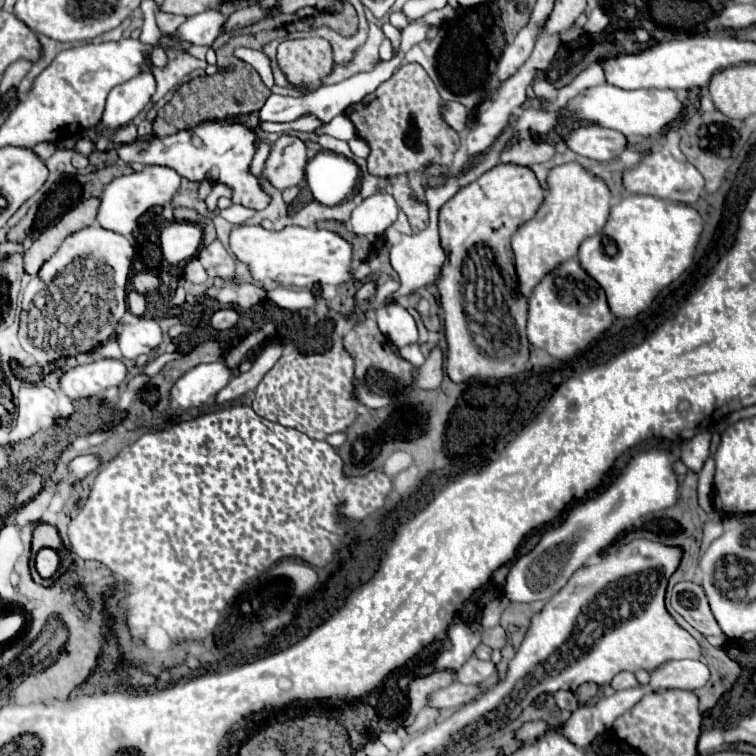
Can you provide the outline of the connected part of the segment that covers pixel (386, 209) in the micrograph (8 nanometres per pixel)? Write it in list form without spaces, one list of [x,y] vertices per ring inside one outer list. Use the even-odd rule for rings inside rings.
[[[374,193],[360,201],[354,209],[352,219],[348,221],[348,229],[364,235],[378,237],[382,235],[398,217],[398,205],[390,193]]]

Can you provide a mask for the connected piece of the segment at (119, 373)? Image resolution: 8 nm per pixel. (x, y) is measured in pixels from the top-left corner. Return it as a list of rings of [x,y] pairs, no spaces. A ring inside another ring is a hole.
[[[100,359],[88,365],[76,365],[60,377],[60,389],[70,399],[94,397],[100,391],[120,385],[128,375],[128,369],[118,359]]]

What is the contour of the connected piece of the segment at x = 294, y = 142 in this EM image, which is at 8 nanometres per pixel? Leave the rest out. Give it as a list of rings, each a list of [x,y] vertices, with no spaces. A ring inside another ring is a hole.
[[[280,135],[278,141],[272,145],[262,177],[280,191],[296,187],[304,181],[306,161],[306,145],[298,137]]]

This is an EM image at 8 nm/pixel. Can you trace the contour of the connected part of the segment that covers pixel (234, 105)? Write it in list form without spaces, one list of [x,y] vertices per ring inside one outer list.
[[[226,43],[216,51],[216,65],[218,71],[214,75],[202,75],[198,79],[192,79],[184,83],[172,97],[170,103],[166,103],[154,121],[154,135],[174,135],[182,129],[192,129],[204,121],[222,121],[232,115],[252,113],[260,109],[260,103],[270,95],[270,91],[262,91],[262,79],[260,75],[244,61],[234,57],[234,43]]]

